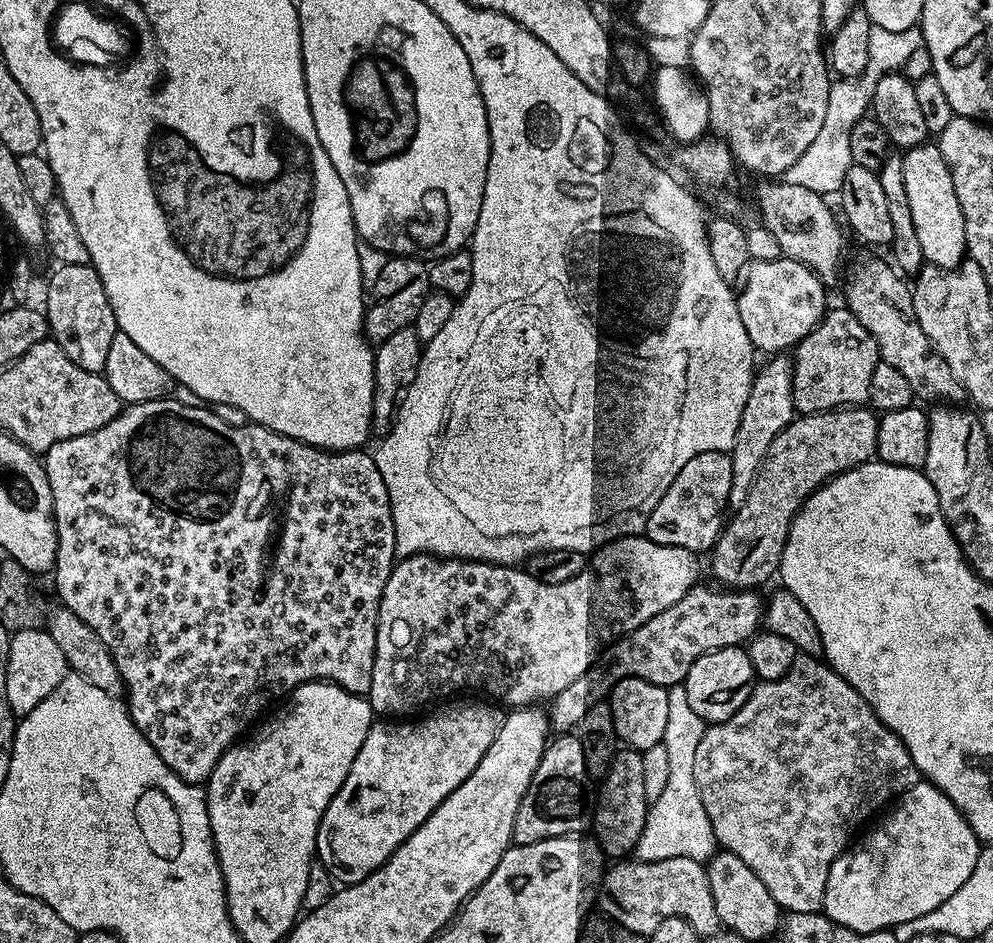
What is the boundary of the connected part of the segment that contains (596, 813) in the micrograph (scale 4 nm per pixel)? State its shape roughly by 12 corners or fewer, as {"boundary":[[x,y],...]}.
{"boundary":[[617,751],[591,822],[605,857],[635,853],[649,803],[641,753]]}

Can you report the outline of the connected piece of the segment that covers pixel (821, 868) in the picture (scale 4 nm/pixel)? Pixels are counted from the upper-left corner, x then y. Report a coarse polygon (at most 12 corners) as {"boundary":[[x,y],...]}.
{"boundary":[[801,655],[708,724],[716,843],[785,913],[824,907],[852,831],[921,783]]}

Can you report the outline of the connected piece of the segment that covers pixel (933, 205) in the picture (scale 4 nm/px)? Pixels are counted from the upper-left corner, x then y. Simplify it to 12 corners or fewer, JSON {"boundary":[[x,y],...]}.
{"boundary":[[935,143],[903,157],[910,215],[925,261],[964,263],[954,178]]}

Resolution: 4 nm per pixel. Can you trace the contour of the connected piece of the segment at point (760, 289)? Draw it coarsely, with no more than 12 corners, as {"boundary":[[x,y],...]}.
{"boundary":[[751,261],[735,298],[753,349],[795,349],[824,316],[802,262]]}

